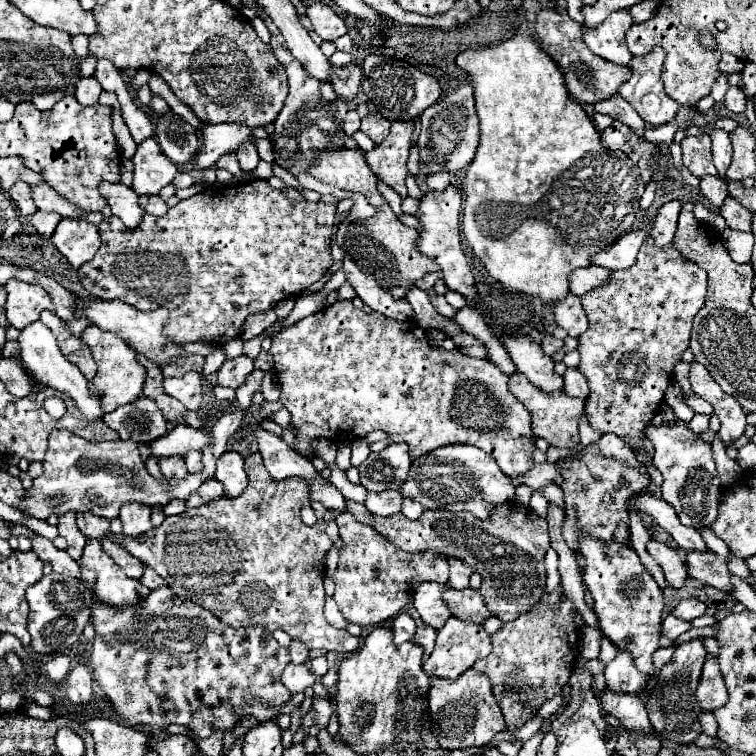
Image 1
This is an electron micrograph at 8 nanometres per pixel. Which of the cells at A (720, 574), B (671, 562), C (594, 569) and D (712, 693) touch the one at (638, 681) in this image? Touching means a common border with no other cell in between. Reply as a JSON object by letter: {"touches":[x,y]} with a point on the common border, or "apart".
{"A":"apart","B":"apart","C":{"touches":[635,662]},"D":"apart"}

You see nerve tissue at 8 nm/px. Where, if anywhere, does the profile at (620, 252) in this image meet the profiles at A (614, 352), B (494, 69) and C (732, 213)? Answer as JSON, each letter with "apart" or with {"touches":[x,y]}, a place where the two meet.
{"A":{"touches":[636,258]},"B":{"touches":[607,248]},"C":"apart"}

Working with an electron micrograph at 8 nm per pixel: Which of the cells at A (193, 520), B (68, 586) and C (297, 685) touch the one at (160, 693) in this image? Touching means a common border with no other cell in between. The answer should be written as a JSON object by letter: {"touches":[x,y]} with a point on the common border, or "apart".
{"A":{"touches":[213,613]},"B":{"touches":[91,610]},"C":{"touches":[281,680]}}

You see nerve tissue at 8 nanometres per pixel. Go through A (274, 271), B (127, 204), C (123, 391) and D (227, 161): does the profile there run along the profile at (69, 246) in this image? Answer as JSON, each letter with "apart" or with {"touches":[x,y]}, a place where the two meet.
{"A":{"touches":[97,248]},"B":"apart","C":"apart","D":"apart"}

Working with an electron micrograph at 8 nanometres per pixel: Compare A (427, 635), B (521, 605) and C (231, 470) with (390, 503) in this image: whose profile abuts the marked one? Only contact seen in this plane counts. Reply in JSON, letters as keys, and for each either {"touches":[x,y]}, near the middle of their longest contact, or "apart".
{"A":"apart","B":{"touches":[379,515]},"C":"apart"}

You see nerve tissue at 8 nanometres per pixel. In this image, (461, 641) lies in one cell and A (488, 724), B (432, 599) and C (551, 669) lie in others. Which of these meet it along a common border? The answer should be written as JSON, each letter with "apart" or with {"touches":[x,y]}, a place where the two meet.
{"A":{"touches":[450,677]},"B":{"touches":[444,623]},"C":{"touches":[487,654]}}

